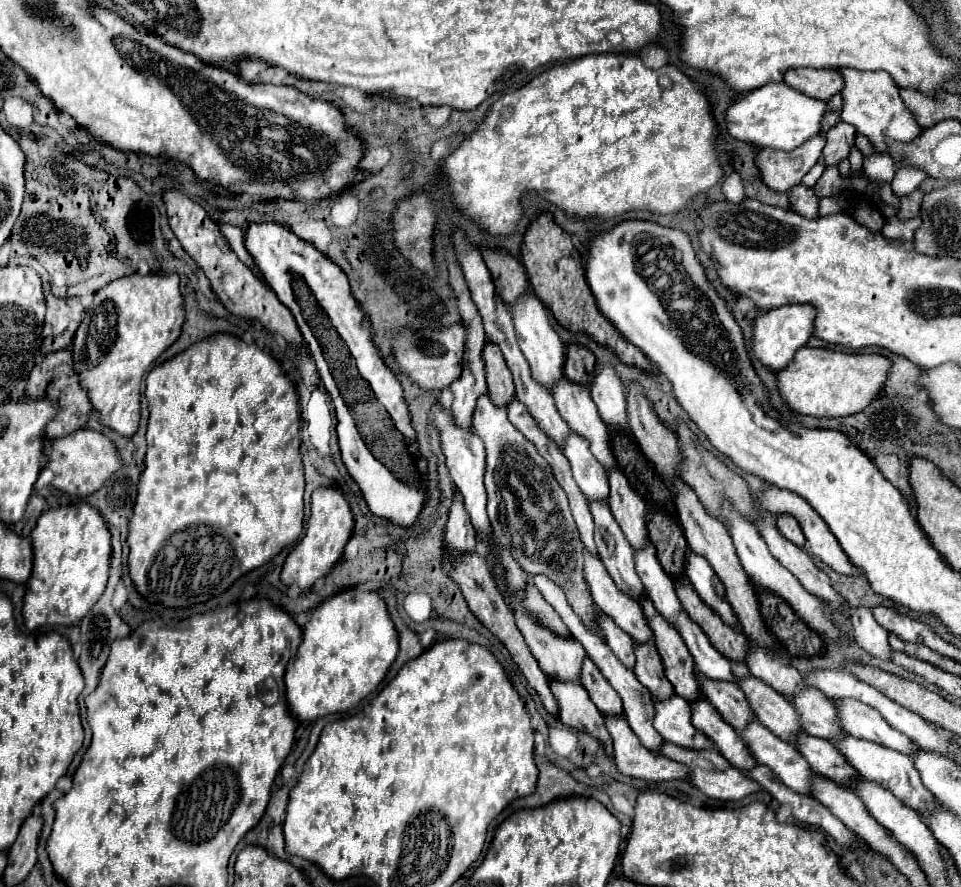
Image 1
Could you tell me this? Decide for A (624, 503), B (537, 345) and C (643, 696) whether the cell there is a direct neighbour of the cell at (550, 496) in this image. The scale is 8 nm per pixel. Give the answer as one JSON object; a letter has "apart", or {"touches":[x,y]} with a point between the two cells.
{"A":"apart","B":"apart","C":{"touches":[567,602]}}

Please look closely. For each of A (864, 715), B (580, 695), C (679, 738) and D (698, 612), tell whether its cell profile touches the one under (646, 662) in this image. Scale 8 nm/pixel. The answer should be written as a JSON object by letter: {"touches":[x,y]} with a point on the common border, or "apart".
{"A":"apart","B":"apart","C":{"touches":[663,698]},"D":"apart"}

